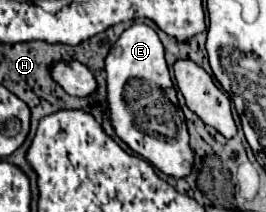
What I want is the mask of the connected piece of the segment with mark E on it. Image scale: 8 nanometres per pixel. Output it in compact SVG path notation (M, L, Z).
M134 23L110 49L104 69L108 73L110 119L116 135L158 171L172 175L174 179L188 177L194 167L194 153L172 75L164 59L164 45L156 31L144 23Z

